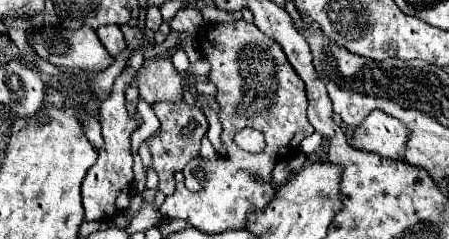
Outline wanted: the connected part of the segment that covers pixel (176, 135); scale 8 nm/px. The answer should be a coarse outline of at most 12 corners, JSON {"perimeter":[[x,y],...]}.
{"perimeter":[[155,104],[161,130],[147,142],[159,192],[199,156],[207,120],[195,106]]}

